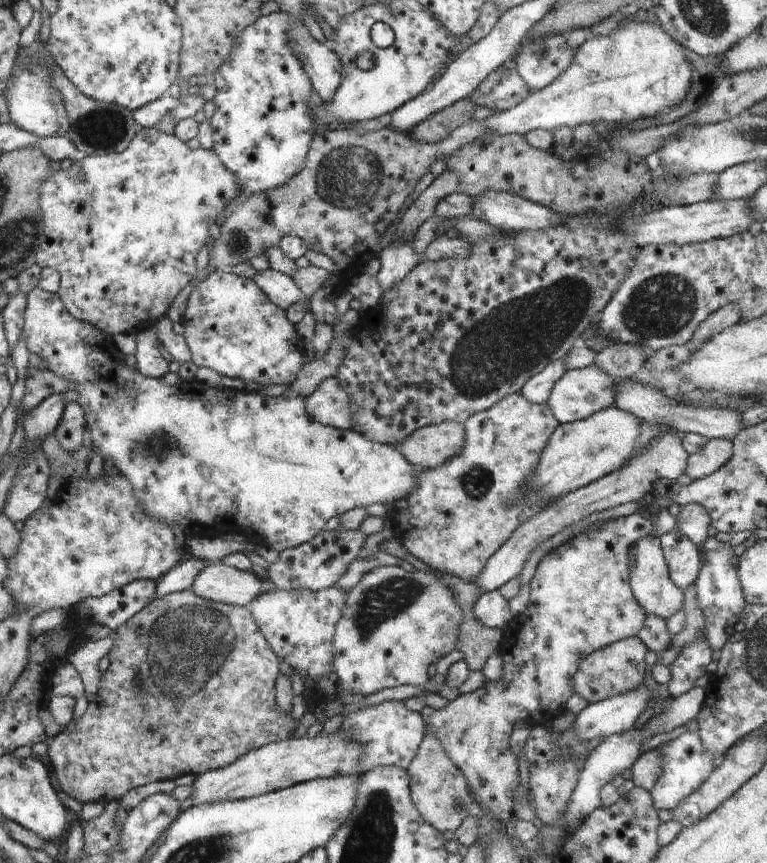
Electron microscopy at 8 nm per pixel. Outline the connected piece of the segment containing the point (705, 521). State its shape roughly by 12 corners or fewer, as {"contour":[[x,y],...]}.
{"contour":[[701,504],[683,505],[673,521],[697,546],[708,537],[711,516]]}

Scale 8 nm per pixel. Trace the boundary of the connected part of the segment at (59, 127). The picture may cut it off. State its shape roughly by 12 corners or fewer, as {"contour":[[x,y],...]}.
{"contour":[[46,43],[22,48],[5,88],[14,126],[64,137],[69,118]]}

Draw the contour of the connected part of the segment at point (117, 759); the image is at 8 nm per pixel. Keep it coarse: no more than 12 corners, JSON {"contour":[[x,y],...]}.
{"contour":[[190,589],[113,633],[47,744],[118,802],[294,736],[247,608]]}

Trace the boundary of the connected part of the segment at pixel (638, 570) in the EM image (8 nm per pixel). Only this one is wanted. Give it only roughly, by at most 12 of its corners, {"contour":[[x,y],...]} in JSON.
{"contour":[[659,537],[630,547],[630,586],[647,615],[670,616],[685,596]]}

